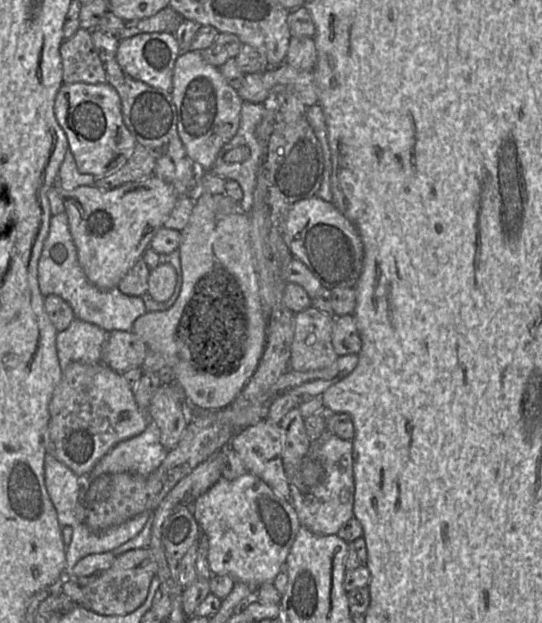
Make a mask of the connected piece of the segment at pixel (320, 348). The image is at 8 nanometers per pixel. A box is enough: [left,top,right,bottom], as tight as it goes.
[290,305,338,372]

